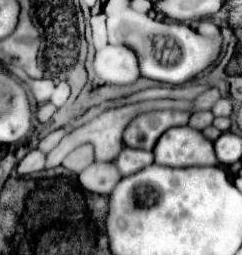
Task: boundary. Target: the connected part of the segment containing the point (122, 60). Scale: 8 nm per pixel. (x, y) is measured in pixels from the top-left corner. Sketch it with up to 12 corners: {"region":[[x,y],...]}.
{"region":[[106,45],[96,51],[94,73],[108,85],[140,77],[132,49]]}

